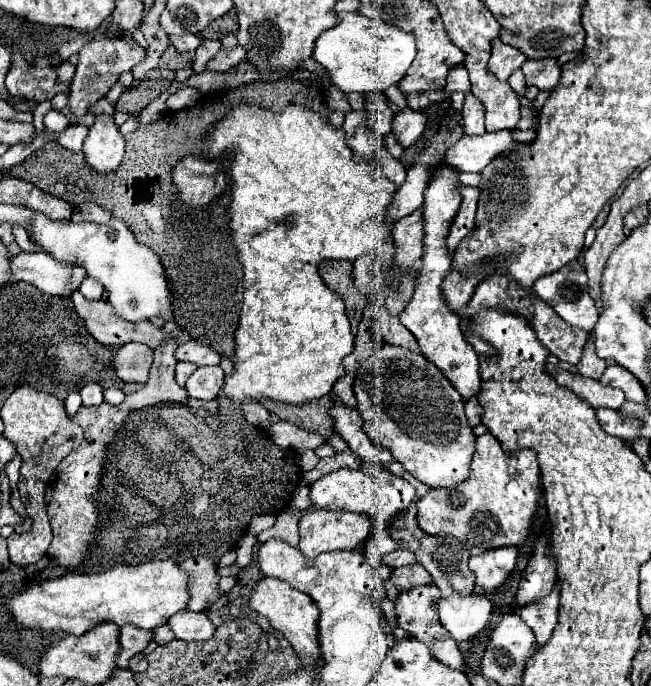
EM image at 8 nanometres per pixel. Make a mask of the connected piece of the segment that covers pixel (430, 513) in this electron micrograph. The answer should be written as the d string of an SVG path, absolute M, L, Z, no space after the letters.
M485 433L477 437L477 451L473 455L471 475L459 487L429 489L429 493L417 501L417 523L423 533L433 537L455 537L463 543L469 555L481 555L491 549L521 547L525 541L529 541L529 531L533 527L539 503L541 503L541 489L539 489L539 465L535 453L517 451L515 455L505 455L497 437Z

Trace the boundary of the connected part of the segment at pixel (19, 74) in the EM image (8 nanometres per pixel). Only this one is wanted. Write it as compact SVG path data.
M13 53L5 85L11 95L19 95L35 103L51 101L57 93L69 91L69 83L61 83L57 79L57 67L33 67L21 53Z

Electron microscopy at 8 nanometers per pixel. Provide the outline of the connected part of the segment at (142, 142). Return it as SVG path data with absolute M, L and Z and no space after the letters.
M291 77L273 83L253 81L221 95L219 101L203 101L177 113L165 113L165 117L159 121L141 125L137 131L129 133L125 137L125 159L115 175L99 175L97 171L91 171L81 151L73 153L57 143L45 143L23 163L9 169L11 177L35 183L49 195L75 205L93 201L101 207L107 207L113 217L123 219L139 243L151 247L159 255L169 277L173 315L177 325L187 331L191 339L215 347L215 351L229 357L231 361L235 359L235 331L243 301L243 283L227 219L229 195L223 193L195 215L181 213L181 203L177 199L177 187L173 183L171 171L183 157L197 153L207 129L225 115L227 107L231 109L231 103L239 103L241 99L263 105L271 111L281 111L287 103L297 103L311 111L319 111L325 117L329 115L325 97L317 85L303 85Z

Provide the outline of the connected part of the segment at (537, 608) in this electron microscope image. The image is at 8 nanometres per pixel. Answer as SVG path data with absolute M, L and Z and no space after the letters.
M555 585L551 595L547 595L541 601L529 603L517 611L525 619L525 623L533 629L537 647L545 645L547 639L551 637L555 623L557 623L557 609L559 609L559 593L557 593L557 585Z

